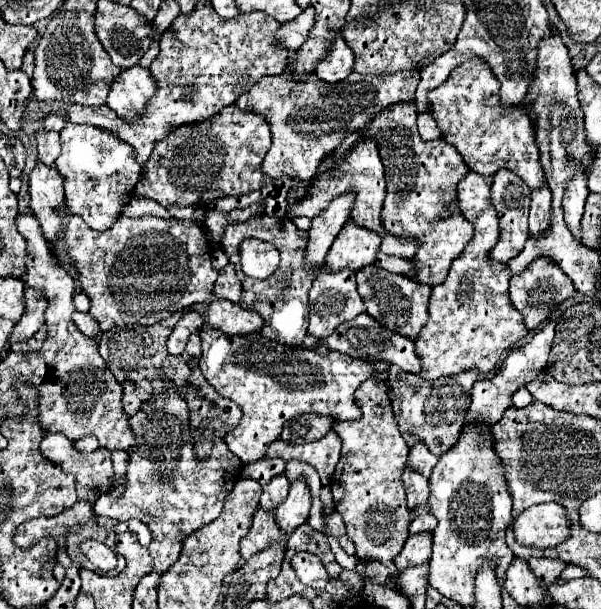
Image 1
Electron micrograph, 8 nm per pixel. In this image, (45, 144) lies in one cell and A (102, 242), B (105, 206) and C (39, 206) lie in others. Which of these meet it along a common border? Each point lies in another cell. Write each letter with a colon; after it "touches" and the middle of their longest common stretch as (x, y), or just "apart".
A: apart
B: touches (60, 148)
C: touches (46, 163)

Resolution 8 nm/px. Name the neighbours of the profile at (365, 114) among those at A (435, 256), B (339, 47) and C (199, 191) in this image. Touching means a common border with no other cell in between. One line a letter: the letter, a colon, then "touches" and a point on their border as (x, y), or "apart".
A: touches (389, 105)
B: touches (328, 81)
C: touches (270, 136)

